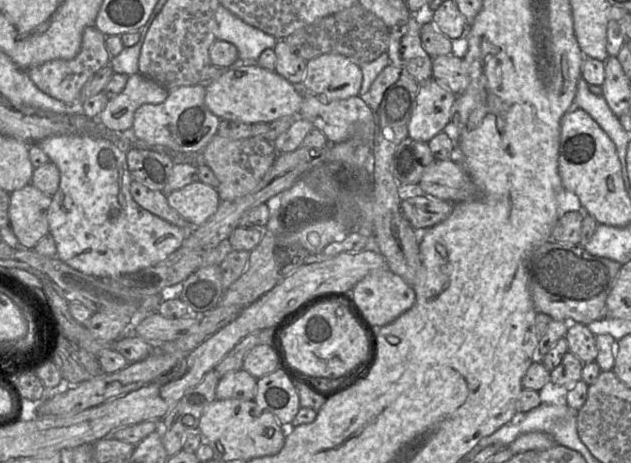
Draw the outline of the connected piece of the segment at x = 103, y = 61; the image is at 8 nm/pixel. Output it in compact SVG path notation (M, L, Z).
M87 26L82 33L79 52L72 59L53 59L27 70L32 82L45 94L67 104L76 104L82 87L102 67L109 65L111 55L105 45L106 36L95 26Z

